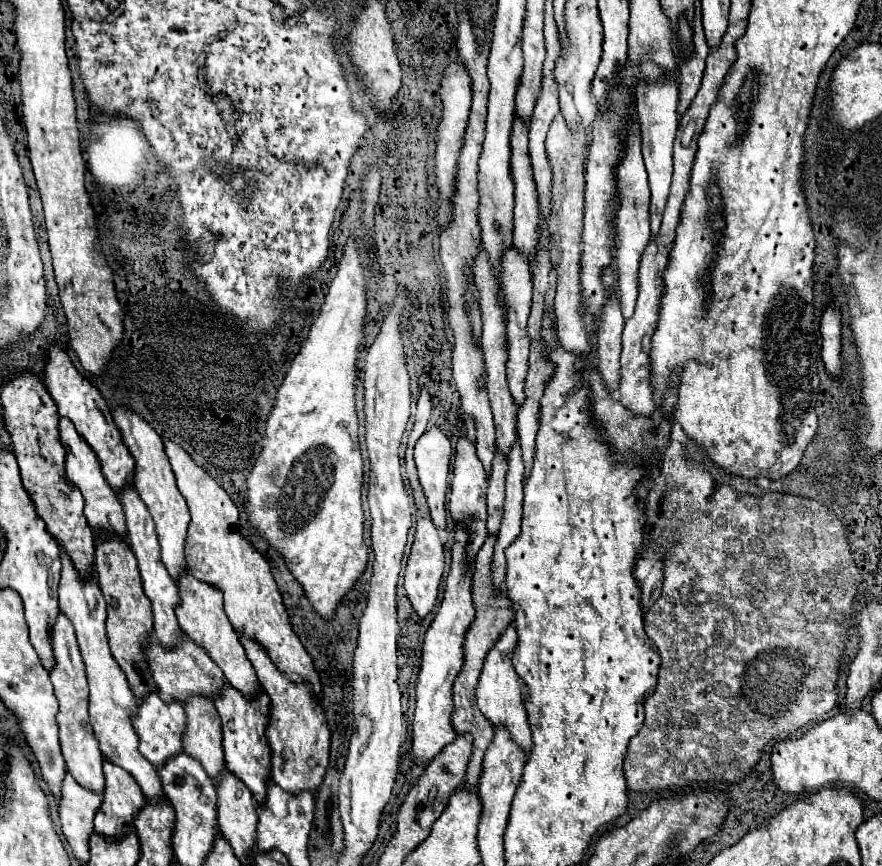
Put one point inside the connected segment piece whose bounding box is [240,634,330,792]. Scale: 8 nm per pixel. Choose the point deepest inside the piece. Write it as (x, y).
(297, 732)

